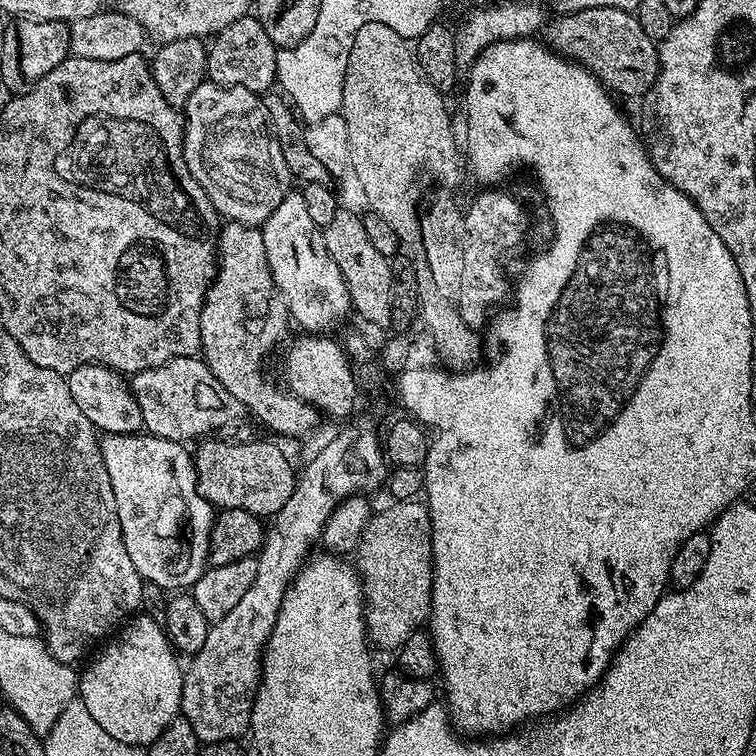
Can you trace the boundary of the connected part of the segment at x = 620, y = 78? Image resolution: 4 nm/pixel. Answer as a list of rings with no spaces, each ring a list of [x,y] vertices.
[[[590,7],[567,13],[545,25],[542,38],[547,47],[582,65],[613,93],[640,98],[652,88],[660,70],[659,47],[643,30],[635,13],[616,7]]]

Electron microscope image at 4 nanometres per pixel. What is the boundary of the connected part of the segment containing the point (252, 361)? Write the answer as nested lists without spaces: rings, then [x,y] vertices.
[[[225,223],[218,237],[216,277],[208,288],[200,315],[202,359],[214,378],[218,378],[218,382],[222,382],[247,411],[249,408],[261,425],[264,423],[280,436],[308,438],[321,427],[321,413],[314,405],[300,400],[283,387],[275,388],[260,373],[264,359],[287,334],[288,324],[288,307],[276,289],[260,228],[251,224]]]

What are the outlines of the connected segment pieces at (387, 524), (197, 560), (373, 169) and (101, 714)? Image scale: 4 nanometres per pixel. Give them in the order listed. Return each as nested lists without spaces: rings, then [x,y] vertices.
[[[419,499],[415,500],[398,500],[389,503],[389,508],[384,508],[380,513],[373,515],[369,519],[368,525],[364,528],[364,533],[359,544],[354,549],[354,567],[360,573],[360,585],[364,588],[364,621],[368,627],[368,638],[373,645],[380,648],[399,649],[401,644],[410,638],[412,632],[417,631],[427,621],[432,614],[432,523],[427,507]]]
[[[104,434],[100,436],[100,453],[106,466],[106,474],[110,474],[110,486],[114,490],[114,502],[118,510],[118,522],[122,526],[122,538],[126,546],[126,554],[130,554],[130,562],[134,562],[134,570],[138,570],[141,580],[149,585],[157,584],[160,588],[180,588],[176,590],[191,589],[192,585],[198,582],[200,575],[204,573],[208,564],[208,543],[210,542],[214,519],[213,505],[209,504],[207,498],[200,493],[200,485],[196,482],[196,465],[193,453],[187,452],[184,448],[187,447],[181,441],[158,438],[151,434],[133,434],[130,436]]]
[[[366,22],[366,26],[362,26],[356,31],[352,39],[352,45],[350,46],[348,61],[346,62],[346,78],[342,86],[342,106],[340,107],[340,112],[344,117],[350,134],[351,175],[356,175],[356,180],[360,183],[360,188],[364,191],[365,198],[368,199],[367,207],[371,211],[381,215],[384,220],[391,222],[396,220],[395,211],[400,205],[401,198],[406,196],[403,189],[406,186],[406,182],[410,180],[410,174],[412,174],[412,168],[414,168],[412,166],[414,158],[420,156],[420,160],[424,162],[426,154],[428,154],[428,144],[430,142],[444,142],[444,140],[448,140],[448,136],[458,136],[457,129],[452,125],[451,118],[448,117],[448,108],[444,105],[444,100],[445,97],[442,93],[424,78],[420,65],[416,63],[416,54],[413,45],[409,41],[402,39],[398,34],[394,34],[394,30],[390,30],[390,26],[386,26],[382,22]]]
[[[133,615],[99,649],[99,651],[101,650],[100,657],[85,672],[79,673],[78,700],[79,703],[86,706],[86,710],[90,710],[94,722],[98,722],[98,726],[102,726],[102,730],[106,730],[106,734],[110,734],[110,738],[118,738],[118,742],[127,744],[147,746],[156,741],[158,734],[162,734],[162,730],[166,730],[166,726],[170,726],[170,722],[175,716],[181,715],[180,699],[184,685],[184,672],[182,664],[180,668],[179,662],[176,661],[178,653],[168,641],[164,628],[157,621],[155,624],[150,617],[140,615]]]

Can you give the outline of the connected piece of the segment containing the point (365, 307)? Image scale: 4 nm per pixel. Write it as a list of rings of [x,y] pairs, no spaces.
[[[338,208],[334,214],[333,221],[324,229],[324,241],[326,248],[330,251],[330,256],[338,264],[342,276],[346,278],[347,289],[350,290],[352,306],[356,314],[360,314],[364,319],[370,322],[387,325],[391,316],[391,288],[394,279],[391,261],[389,257],[384,256],[377,248],[372,246],[372,242],[366,233],[362,216],[344,208]]]

